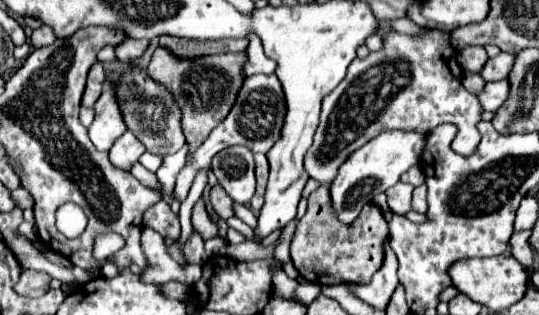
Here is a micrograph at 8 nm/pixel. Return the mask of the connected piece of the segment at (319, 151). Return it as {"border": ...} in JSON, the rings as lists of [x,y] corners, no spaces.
{"border":[[[391,31],[383,39],[385,47],[377,53],[369,53],[367,59],[355,59],[349,67],[347,77],[337,85],[335,93],[327,95],[323,99],[321,107],[321,119],[319,127],[313,135],[313,143],[309,151],[305,153],[303,165],[305,171],[309,173],[311,179],[319,183],[331,183],[337,177],[339,167],[345,163],[345,159],[365,145],[369,139],[379,135],[381,131],[387,129],[411,129],[411,131],[421,131],[429,133],[433,127],[439,123],[453,123],[457,125],[458,139],[453,140],[451,147],[460,155],[469,156],[475,152],[475,147],[479,143],[479,131],[477,123],[481,121],[483,107],[475,95],[465,91],[465,87],[459,81],[459,73],[463,75],[463,69],[457,63],[455,49],[449,43],[449,33],[445,31],[427,31],[421,37],[409,37]]]}

